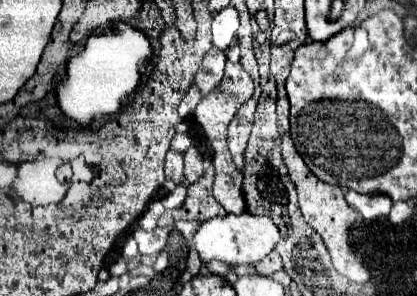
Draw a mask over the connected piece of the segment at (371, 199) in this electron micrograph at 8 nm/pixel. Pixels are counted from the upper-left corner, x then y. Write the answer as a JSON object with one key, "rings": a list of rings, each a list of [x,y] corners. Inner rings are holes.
{"rings":[[[354,190],[346,192],[348,204],[352,204],[366,220],[374,220],[380,216],[388,216],[392,208],[392,200],[384,194],[358,194]]]}

